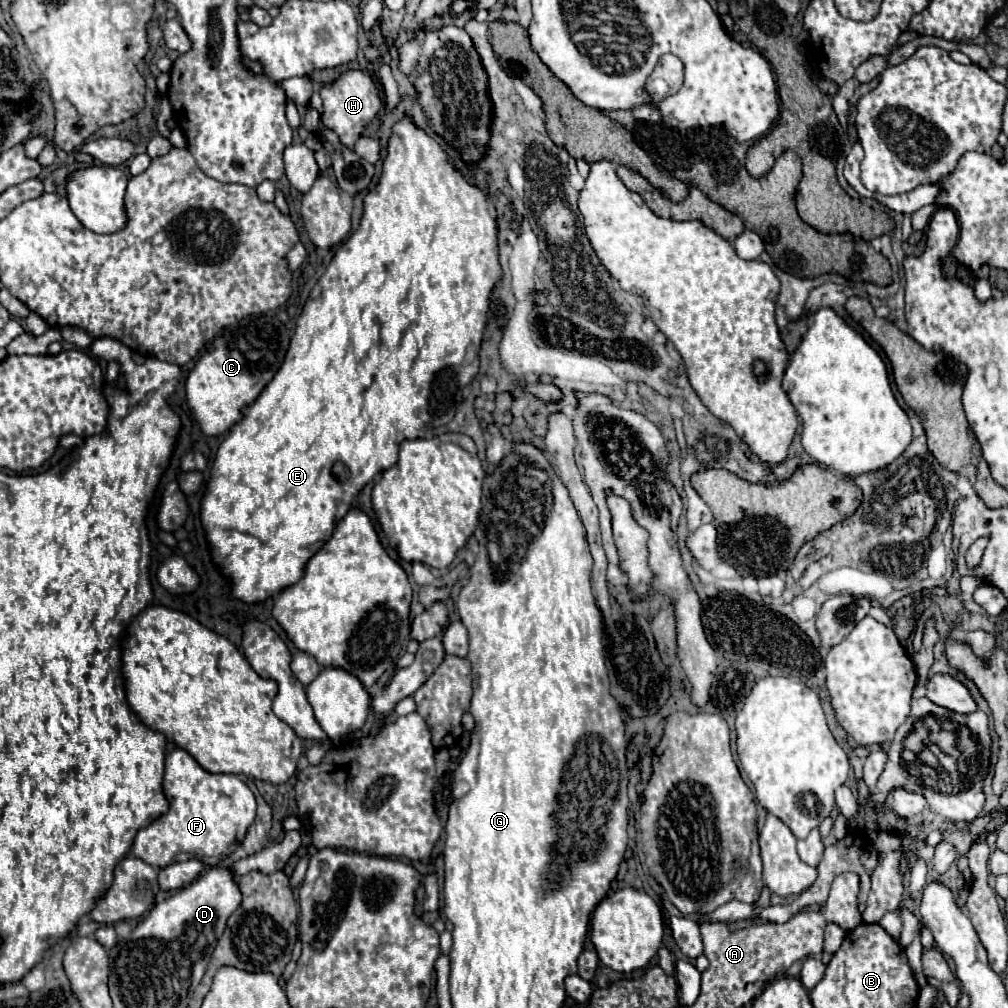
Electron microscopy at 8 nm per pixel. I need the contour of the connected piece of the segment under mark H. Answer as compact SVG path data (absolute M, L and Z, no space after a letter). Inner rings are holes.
M350 70L346 74L342 74L334 84L324 86L320 90L320 96L322 96L322 102L324 102L324 114L322 114L324 126L332 128L340 136L342 144L348 146L348 148L354 148L354 142L360 138L364 126L382 108L378 86L370 78L370 74L360 72L360 70Z

